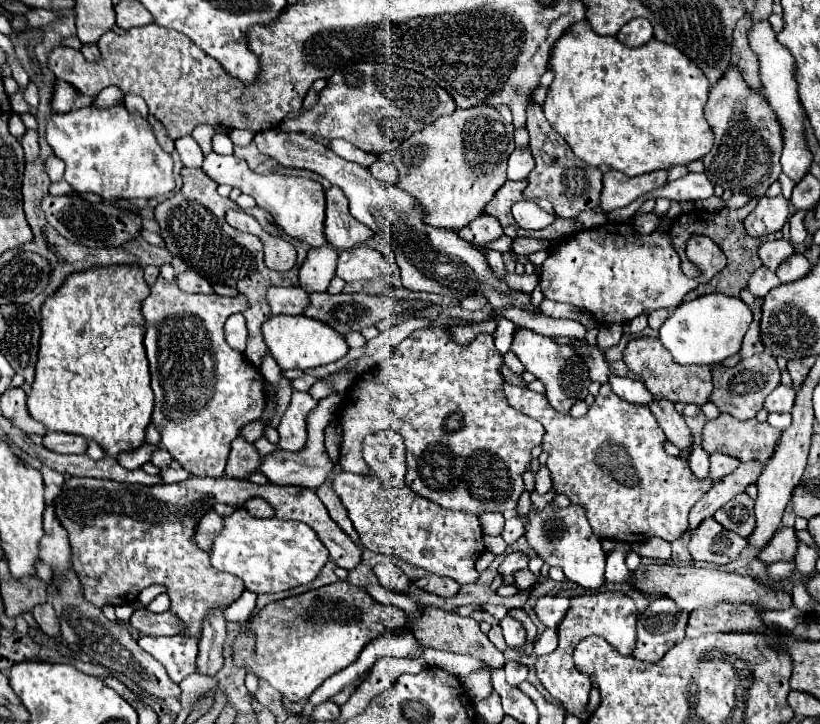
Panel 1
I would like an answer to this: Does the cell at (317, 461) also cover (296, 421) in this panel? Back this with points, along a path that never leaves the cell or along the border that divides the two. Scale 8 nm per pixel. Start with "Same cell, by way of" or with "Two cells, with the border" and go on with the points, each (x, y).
Two cells, with the border (279, 448), (295, 454), (304, 449), (307, 443), (306, 417), (310, 411), (313, 411), (318, 406), (319, 400)

